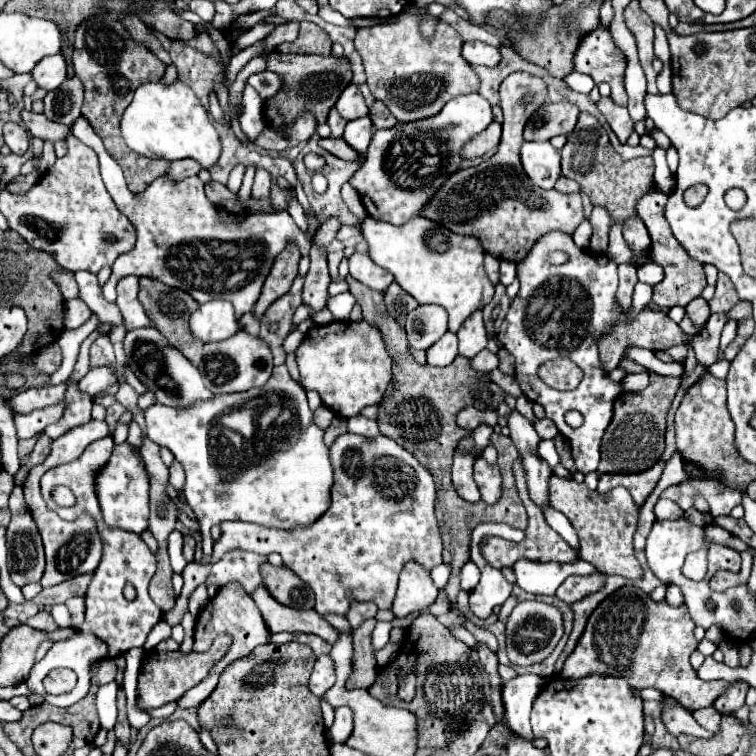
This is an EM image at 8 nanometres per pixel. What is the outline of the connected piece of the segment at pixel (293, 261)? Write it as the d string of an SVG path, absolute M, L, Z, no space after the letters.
M292 244L286 246L286 250L276 258L276 262L274 262L264 286L262 286L262 294L260 294L254 310L252 310L252 314L256 318L262 318L266 308L290 290L292 280L298 274L298 260L300 260L300 252Z

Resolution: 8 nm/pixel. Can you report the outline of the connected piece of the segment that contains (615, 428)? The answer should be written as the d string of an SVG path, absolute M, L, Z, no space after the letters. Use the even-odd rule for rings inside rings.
M650 370L650 384L642 392L620 394L614 402L614 416L610 428L606 428L602 438L602 460L598 474L632 474L642 472L654 466L664 452L664 432L666 432L666 414L674 400L674 394L680 386L680 378L660 376Z

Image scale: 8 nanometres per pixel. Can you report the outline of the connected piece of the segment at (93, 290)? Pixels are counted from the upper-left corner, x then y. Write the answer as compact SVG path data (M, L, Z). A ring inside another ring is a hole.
M76 272L76 284L78 284L78 296L86 306L100 316L100 322L108 322L110 326L122 324L122 316L118 312L116 304L108 304L102 296L102 290L98 286L96 274L90 272Z

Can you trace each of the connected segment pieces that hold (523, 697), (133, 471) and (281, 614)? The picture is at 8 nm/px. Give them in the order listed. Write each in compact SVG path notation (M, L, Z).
M518 674L512 680L502 684L502 704L504 704L504 722L510 730L520 734L526 740L532 740L530 730L530 712L532 702L538 696L540 678L536 674Z
M128 442L114 446L110 462L106 462L106 466L102 466L102 470L98 470L98 474L94 476L94 488L106 526L114 526L136 534L142 534L148 528L149 478L138 456L138 450L132 448Z
M260 586L252 594L258 610L262 612L262 618L266 626L270 626L270 632L308 632L316 634L328 644L336 644L338 630L330 626L318 612L314 610L294 610L288 606L278 604L264 586Z

